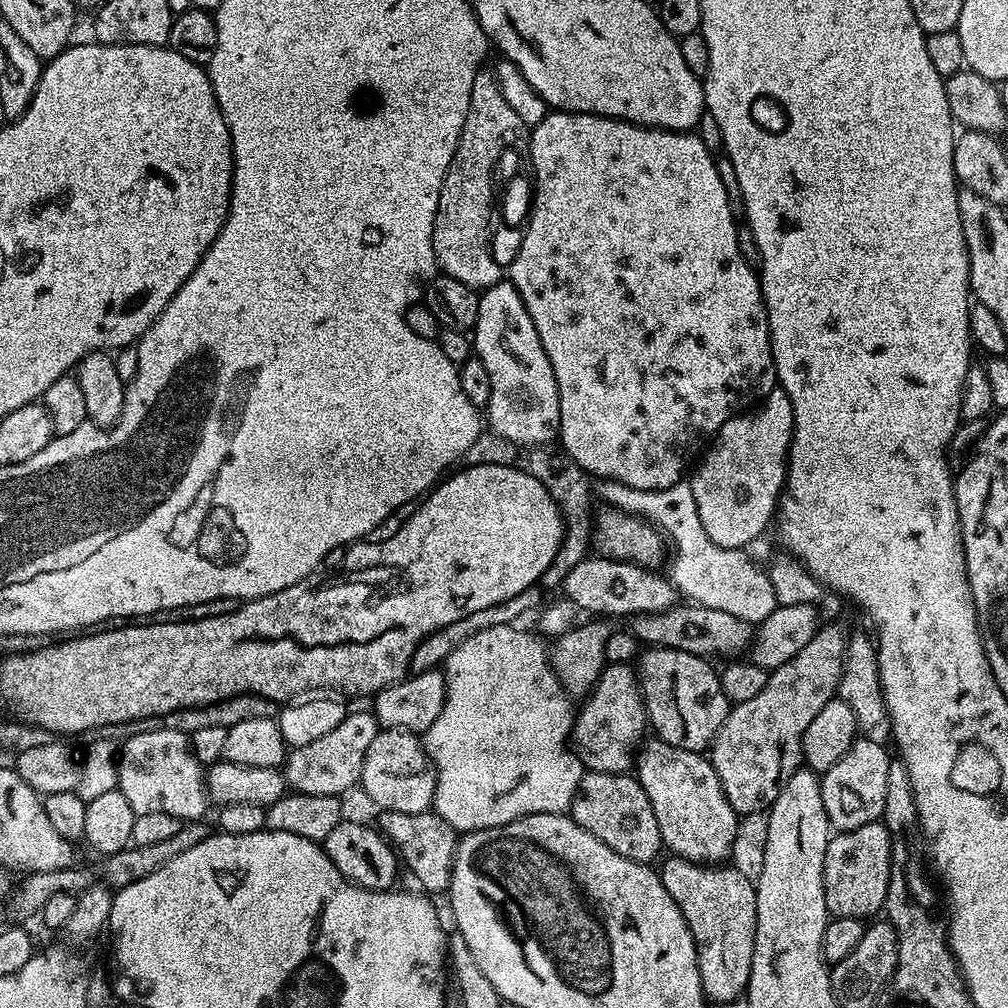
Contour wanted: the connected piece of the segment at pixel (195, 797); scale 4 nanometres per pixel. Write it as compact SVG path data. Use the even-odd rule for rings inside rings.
M164 727L134 734L119 745L115 761L116 787L126 794L126 802L137 816L161 812L187 822L201 819L210 808L210 797L202 783L202 766L194 758L192 741L186 733Z

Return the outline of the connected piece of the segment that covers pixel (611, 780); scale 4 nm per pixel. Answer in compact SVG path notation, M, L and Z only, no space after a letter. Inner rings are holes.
M585 771L576 797L572 799L570 815L582 830L594 834L598 842L606 842L606 846L610 846L614 854L622 854L622 858L630 858L639 864L652 864L655 856L662 852L654 806L650 806L650 798L646 798L646 790L635 775Z

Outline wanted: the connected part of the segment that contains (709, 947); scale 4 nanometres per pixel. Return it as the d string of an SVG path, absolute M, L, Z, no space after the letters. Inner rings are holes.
M672 856L658 868L666 894L682 910L682 918L686 918L686 926L694 938L704 998L716 1006L739 1000L747 993L756 933L753 877L736 868L724 867L728 866L705 866Z

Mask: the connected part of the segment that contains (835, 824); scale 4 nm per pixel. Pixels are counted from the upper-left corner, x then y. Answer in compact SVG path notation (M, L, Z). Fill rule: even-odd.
M857 738L850 746L850 750L846 750L846 754L842 754L842 758L834 762L834 766L830 766L828 772L823 773L820 781L822 802L826 806L828 823L833 829L849 832L858 826L877 823L883 817L886 806L886 774L890 774L892 763L887 750L878 741Z

